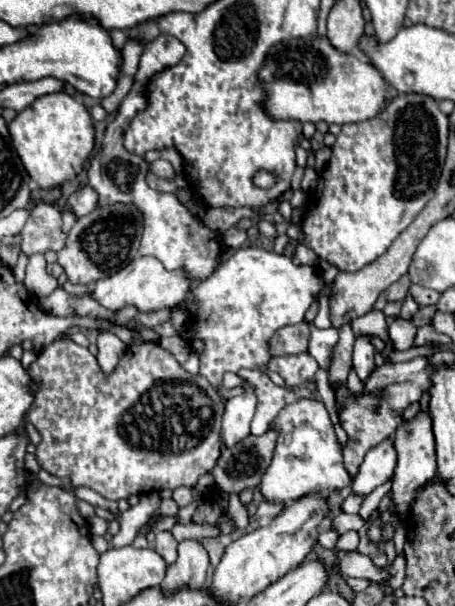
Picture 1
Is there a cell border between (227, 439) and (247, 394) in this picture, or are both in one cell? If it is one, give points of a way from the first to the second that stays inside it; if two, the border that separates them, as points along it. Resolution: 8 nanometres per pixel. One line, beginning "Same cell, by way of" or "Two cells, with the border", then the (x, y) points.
Same cell, by way of (232, 421)

